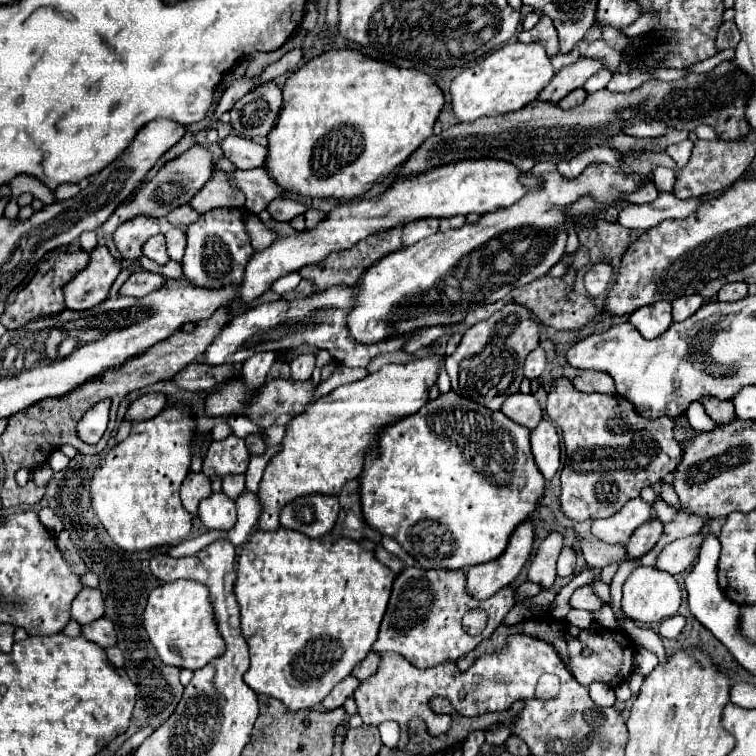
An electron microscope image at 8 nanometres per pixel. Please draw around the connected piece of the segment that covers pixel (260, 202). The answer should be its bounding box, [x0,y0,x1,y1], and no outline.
[227,167,283,213]

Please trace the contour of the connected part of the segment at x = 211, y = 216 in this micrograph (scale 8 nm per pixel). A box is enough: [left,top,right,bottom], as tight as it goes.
[181,209,253,289]

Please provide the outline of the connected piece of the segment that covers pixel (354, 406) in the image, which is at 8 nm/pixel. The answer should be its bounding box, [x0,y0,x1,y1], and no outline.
[257,353,441,543]

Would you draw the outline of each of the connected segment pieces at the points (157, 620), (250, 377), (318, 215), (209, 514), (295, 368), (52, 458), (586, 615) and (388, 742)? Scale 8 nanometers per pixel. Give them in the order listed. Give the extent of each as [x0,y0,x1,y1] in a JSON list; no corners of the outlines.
[[143,581,223,669],[243,353,277,389],[305,209,325,229],[199,491,235,529],[291,353,315,381],[48,451,70,472],[567,609,593,629],[379,721,399,749]]

